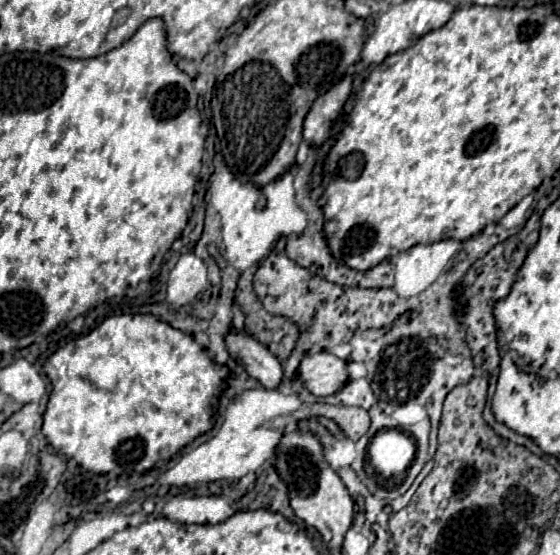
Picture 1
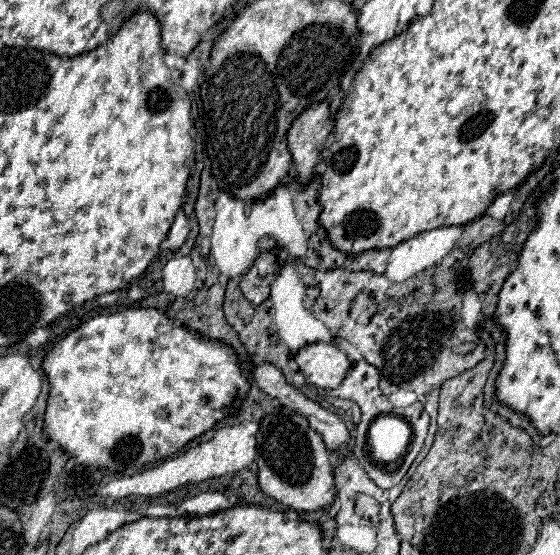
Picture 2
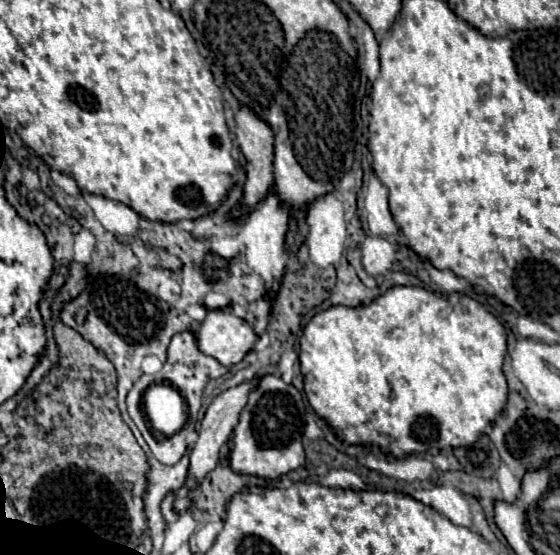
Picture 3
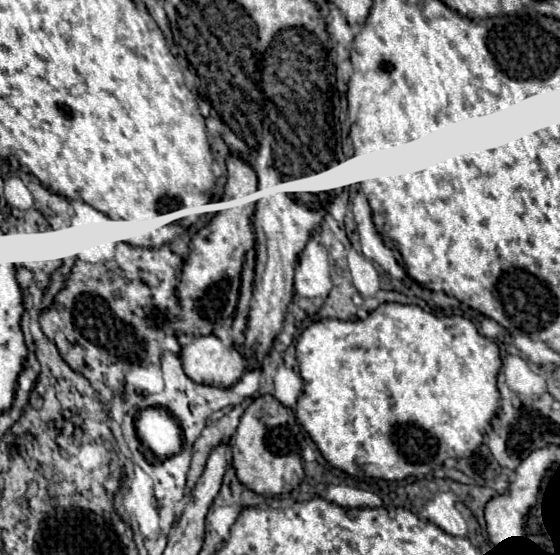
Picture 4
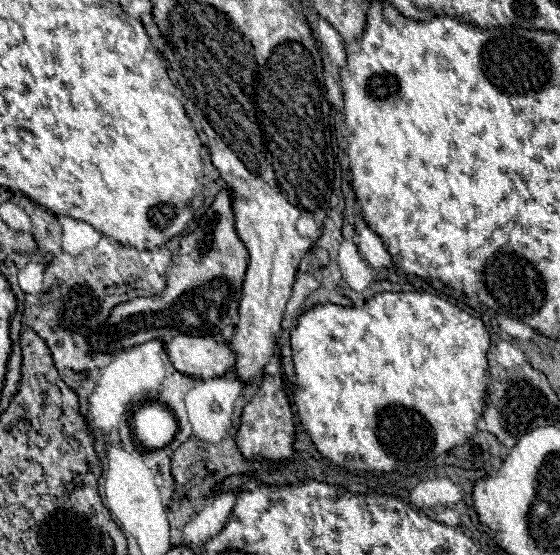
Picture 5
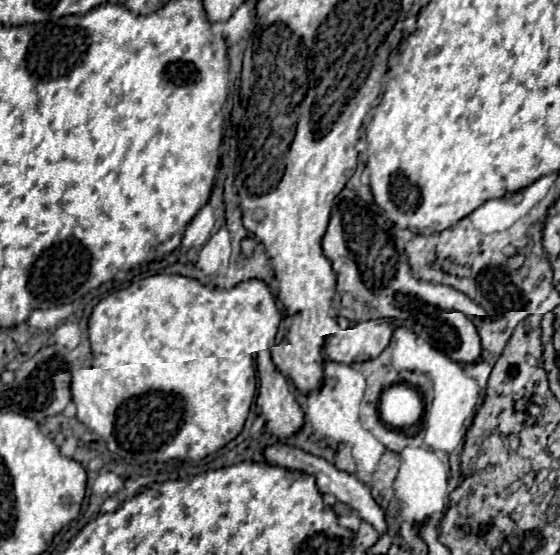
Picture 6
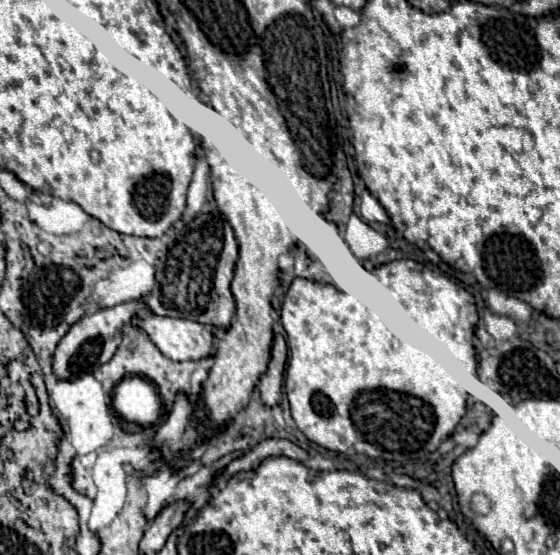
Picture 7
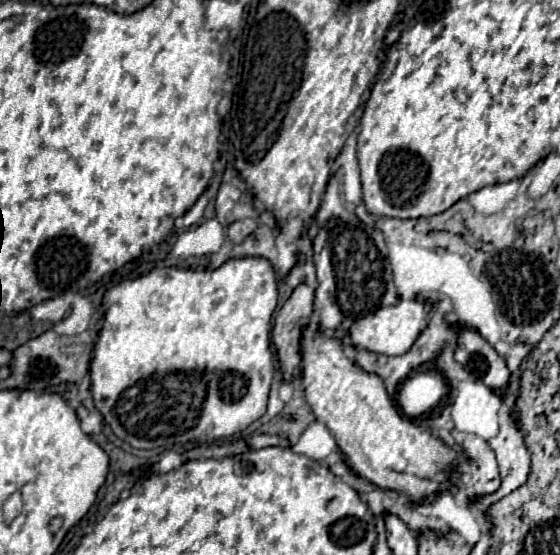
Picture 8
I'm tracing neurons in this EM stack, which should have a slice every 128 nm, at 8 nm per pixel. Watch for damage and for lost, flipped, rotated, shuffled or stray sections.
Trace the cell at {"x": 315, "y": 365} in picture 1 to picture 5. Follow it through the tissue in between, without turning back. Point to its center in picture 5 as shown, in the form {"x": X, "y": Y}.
{"x": 194, "y": 356}

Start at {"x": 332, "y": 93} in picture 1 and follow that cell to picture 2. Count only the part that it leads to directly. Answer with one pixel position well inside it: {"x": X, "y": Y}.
{"x": 307, "y": 135}

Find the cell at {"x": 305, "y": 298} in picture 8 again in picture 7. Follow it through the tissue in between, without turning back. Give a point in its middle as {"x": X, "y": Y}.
{"x": 271, "y": 386}

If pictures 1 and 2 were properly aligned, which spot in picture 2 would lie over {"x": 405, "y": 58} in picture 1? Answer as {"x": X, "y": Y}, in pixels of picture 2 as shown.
{"x": 390, "y": 54}

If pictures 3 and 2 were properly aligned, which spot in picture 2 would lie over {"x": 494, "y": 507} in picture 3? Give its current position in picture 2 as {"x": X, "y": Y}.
{"x": 60, "y": 519}

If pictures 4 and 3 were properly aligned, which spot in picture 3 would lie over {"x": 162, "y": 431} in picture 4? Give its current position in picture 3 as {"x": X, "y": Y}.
{"x": 164, "y": 397}

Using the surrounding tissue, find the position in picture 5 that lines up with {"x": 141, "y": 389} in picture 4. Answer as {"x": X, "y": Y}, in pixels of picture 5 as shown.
{"x": 138, "y": 391}

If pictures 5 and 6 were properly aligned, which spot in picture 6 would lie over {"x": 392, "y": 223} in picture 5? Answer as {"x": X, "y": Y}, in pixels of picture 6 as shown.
{"x": 174, "y": 214}

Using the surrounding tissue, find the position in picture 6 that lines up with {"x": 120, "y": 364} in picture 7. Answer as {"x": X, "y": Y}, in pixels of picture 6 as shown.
{"x": 426, "y": 362}

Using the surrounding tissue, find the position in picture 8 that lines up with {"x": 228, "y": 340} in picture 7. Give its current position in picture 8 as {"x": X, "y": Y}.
{"x": 328, "y": 336}

